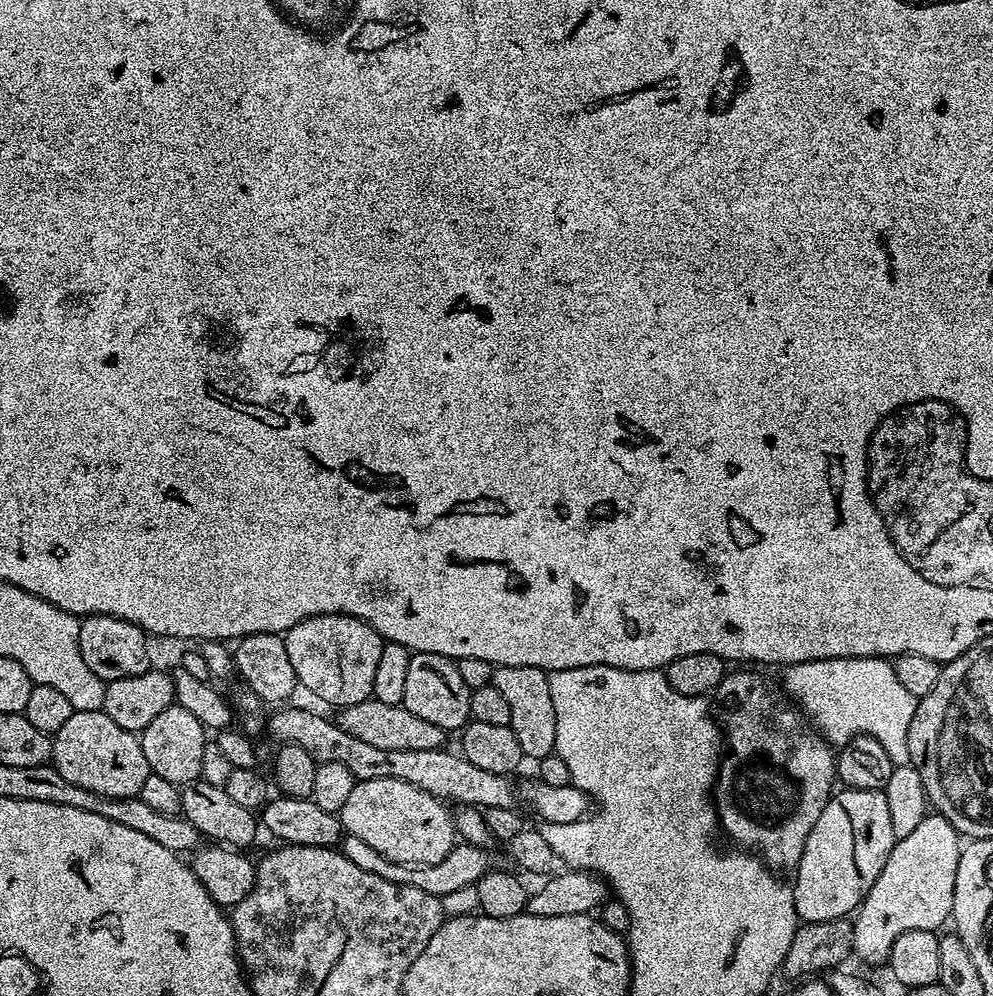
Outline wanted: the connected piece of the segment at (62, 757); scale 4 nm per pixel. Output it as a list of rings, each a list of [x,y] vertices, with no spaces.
[[[103,710],[99,712],[73,712],[72,717],[52,736],[52,767],[62,774],[62,778],[74,782],[74,786],[82,786],[82,790],[90,790],[99,796],[125,800],[131,796],[139,797],[142,782],[148,777],[146,754],[142,754],[140,737],[137,733],[126,730],[114,722]]]

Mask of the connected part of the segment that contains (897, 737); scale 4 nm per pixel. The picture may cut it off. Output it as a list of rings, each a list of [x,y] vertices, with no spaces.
[[[847,656],[846,658],[834,658],[833,660],[811,660],[801,664],[789,664],[787,668],[791,672],[806,672],[806,682],[816,688],[820,700],[830,706],[830,710],[824,712],[815,725],[815,731],[819,732],[829,744],[843,746],[856,736],[869,736],[878,738],[882,750],[890,754],[893,765],[906,764],[910,761],[910,722],[914,718],[917,697],[911,696],[898,682],[891,663],[879,656]]]

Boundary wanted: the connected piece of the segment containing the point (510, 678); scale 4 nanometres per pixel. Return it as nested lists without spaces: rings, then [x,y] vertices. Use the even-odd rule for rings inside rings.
[[[534,666],[497,667],[492,674],[492,685],[506,697],[510,706],[510,722],[522,746],[522,754],[529,761],[539,762],[542,758],[553,755],[556,751],[558,726],[554,718],[554,702],[550,699],[550,682],[548,673],[543,668]]]

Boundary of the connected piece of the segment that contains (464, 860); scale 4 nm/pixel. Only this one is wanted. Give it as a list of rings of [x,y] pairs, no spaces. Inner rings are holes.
[[[345,835],[342,840],[342,851],[354,866],[359,866],[362,870],[370,870],[370,874],[378,874],[378,878],[386,878],[386,882],[394,882],[398,886],[414,886],[414,890],[426,890],[426,894],[434,894],[441,897],[450,894],[453,890],[458,890],[461,886],[477,884],[485,874],[490,871],[488,864],[488,852],[483,848],[473,844],[458,842],[442,858],[442,862],[433,864],[399,864],[374,850],[374,846],[369,846],[367,842],[362,842],[362,838],[354,838]]]

